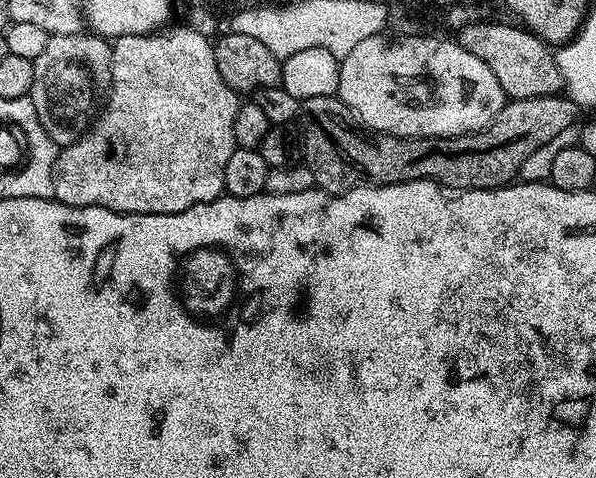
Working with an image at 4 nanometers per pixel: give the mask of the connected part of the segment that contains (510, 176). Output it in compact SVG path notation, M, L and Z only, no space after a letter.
M562 93L510 99L483 131L475 131L473 135L458 135L454 139L401 139L399 135L375 133L359 125L341 99L325 95L301 100L296 128L298 127L299 133L302 134L302 155L306 158L303 159L304 166L312 173L315 184L329 196L343 195L357 187L383 187L421 179L427 179L429 183L437 183L439 187L457 193L490 191L494 187L504 187L515 182L519 178L524 161L528 161L532 153L543 149L544 145L548 145L564 129L579 122L578 111L580 112L578 100Z

